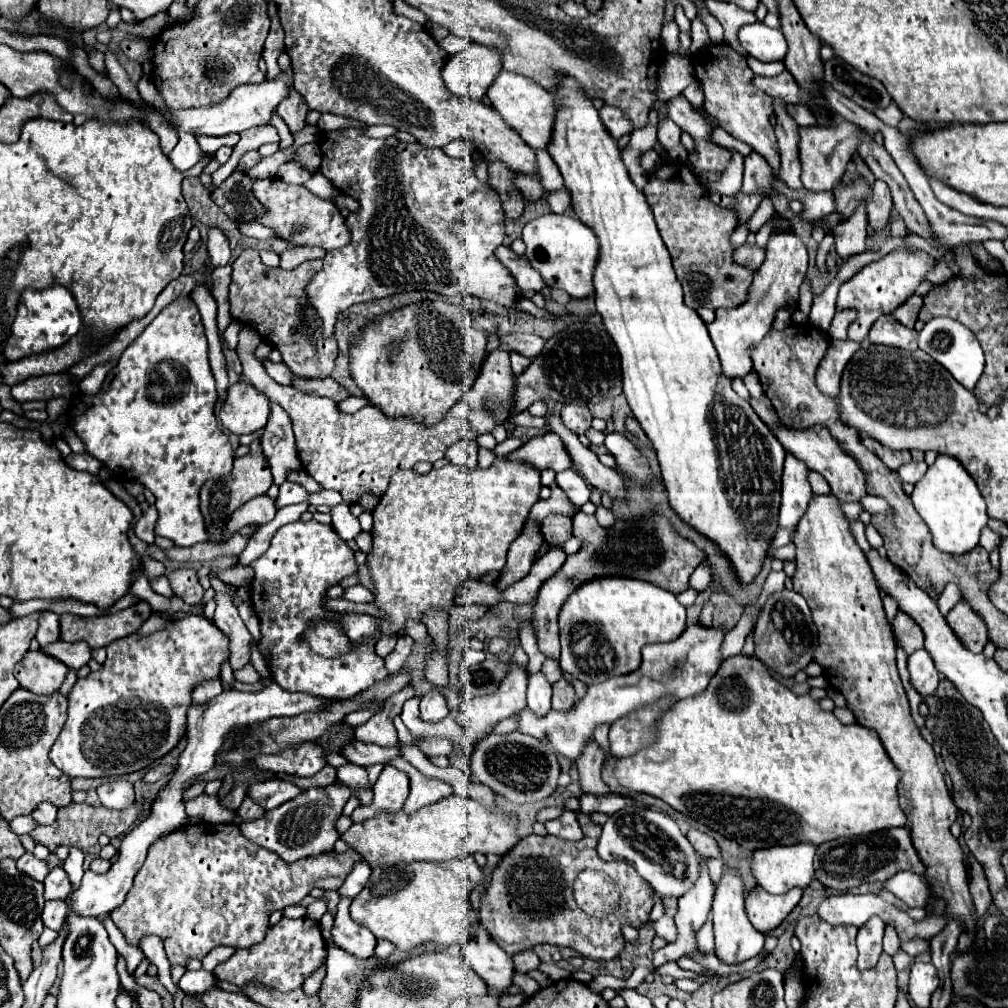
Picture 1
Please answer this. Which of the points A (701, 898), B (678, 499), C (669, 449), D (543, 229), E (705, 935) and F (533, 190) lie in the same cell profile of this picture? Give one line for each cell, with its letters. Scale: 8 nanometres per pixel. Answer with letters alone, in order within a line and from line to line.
A
B C
D
E
F

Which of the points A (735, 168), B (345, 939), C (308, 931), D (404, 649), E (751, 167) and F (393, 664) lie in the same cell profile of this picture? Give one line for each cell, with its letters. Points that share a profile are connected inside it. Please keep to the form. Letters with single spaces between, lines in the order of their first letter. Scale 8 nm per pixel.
A
B
C
D F
E

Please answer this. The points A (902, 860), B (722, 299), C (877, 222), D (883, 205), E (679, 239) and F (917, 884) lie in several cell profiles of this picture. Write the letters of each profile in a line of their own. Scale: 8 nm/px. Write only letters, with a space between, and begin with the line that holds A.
A
B E
C D
F

